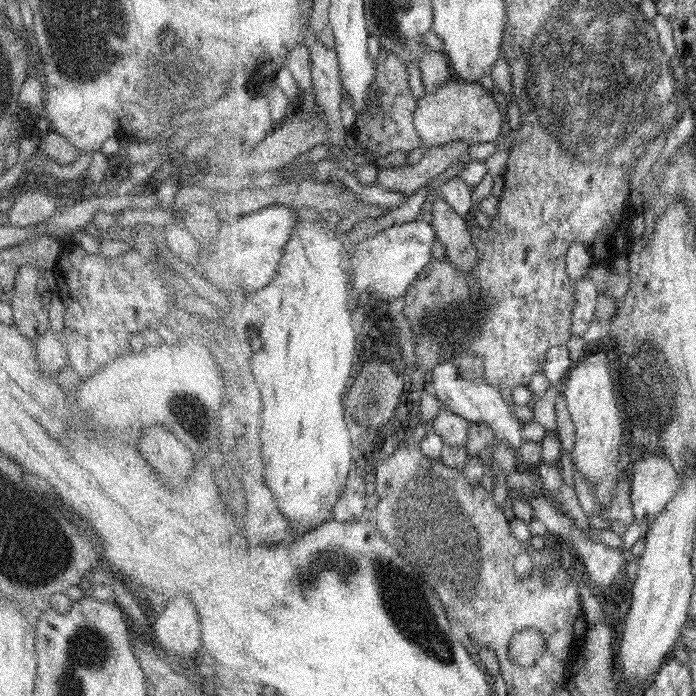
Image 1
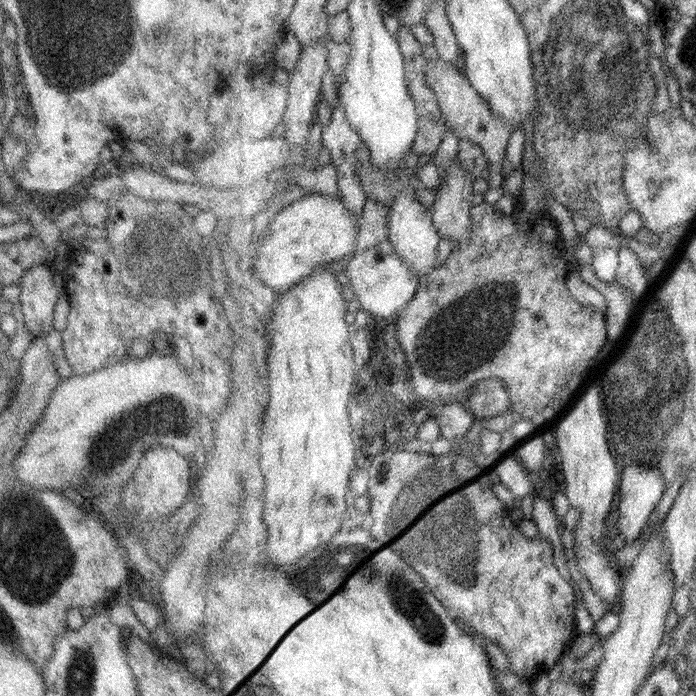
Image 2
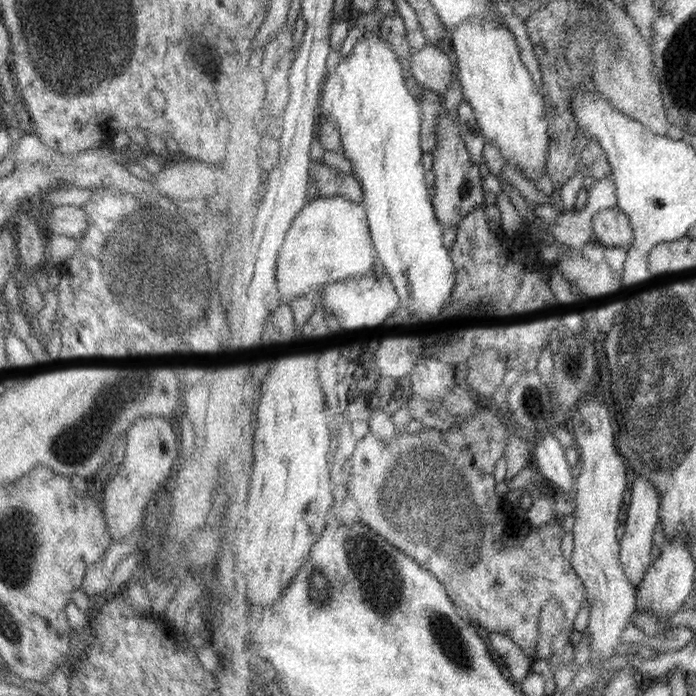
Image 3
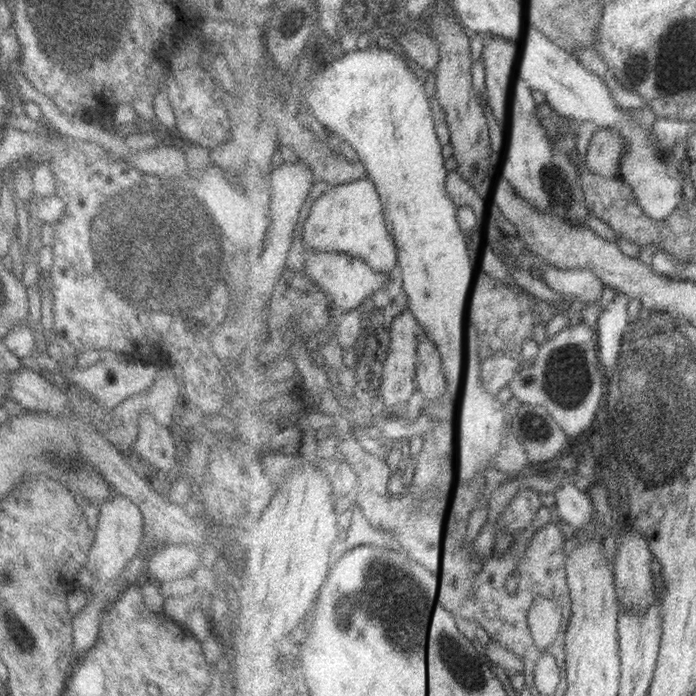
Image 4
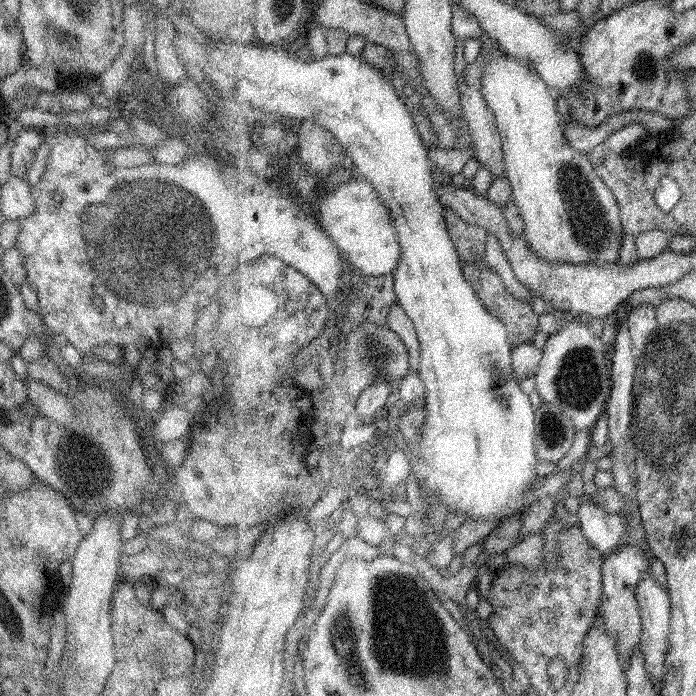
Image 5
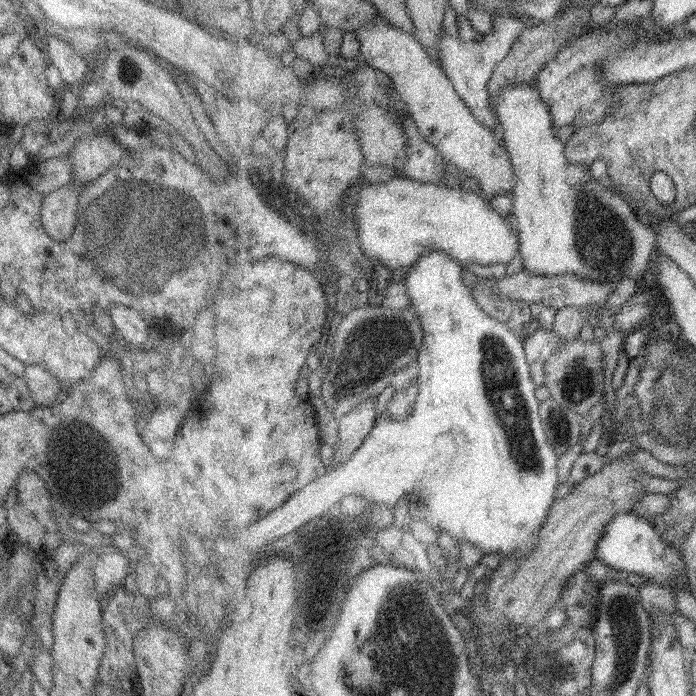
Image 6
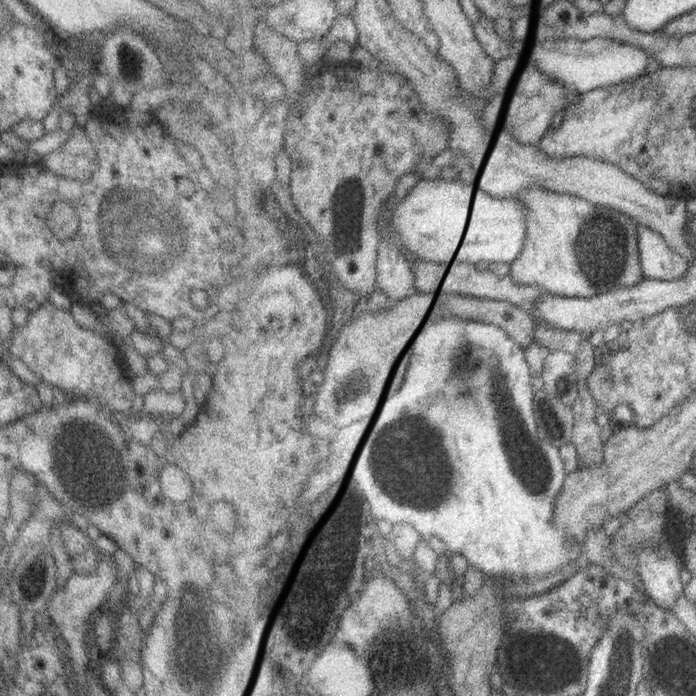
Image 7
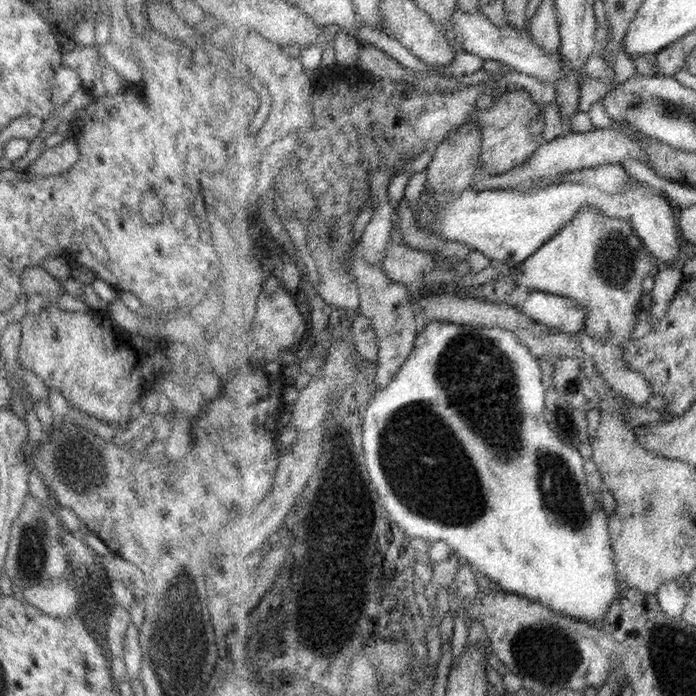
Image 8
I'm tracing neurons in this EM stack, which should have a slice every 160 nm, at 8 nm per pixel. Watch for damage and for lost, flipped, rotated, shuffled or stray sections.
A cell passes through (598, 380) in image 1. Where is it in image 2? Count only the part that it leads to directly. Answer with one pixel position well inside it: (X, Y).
(591, 473)

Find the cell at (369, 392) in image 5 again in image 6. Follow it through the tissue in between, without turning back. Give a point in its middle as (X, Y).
(353, 429)

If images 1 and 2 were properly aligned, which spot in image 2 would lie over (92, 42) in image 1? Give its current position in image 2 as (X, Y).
(82, 41)

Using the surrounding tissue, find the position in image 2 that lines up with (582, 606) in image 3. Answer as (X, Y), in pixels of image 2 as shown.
(578, 609)

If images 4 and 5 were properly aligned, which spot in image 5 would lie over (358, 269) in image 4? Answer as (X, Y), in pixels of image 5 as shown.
(345, 267)

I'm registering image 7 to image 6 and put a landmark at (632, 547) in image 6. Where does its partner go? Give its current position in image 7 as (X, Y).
(626, 545)

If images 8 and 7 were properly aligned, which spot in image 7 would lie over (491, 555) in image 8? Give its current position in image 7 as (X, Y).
(478, 550)

